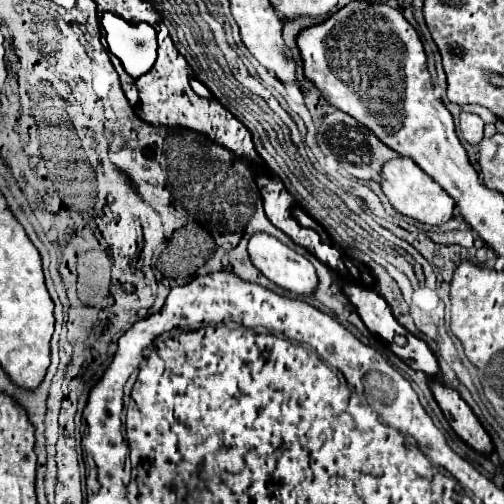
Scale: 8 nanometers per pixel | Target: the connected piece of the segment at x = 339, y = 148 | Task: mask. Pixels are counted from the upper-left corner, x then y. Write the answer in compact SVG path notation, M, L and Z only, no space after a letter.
M334 110L332 114L324 116L322 132L318 134L318 144L320 144L320 150L326 156L336 158L338 164L348 174L352 174L354 178L360 178L360 180L372 180L372 176L380 176L380 170L382 170L384 162L388 162L388 160L398 156L392 148L384 146L366 126L362 126L352 116L344 114L340 110Z

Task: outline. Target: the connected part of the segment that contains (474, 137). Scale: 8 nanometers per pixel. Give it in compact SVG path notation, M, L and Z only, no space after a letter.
M462 112L460 114L460 132L464 136L466 142L470 144L478 144L482 140L482 132L484 132L484 122L480 116L476 114L468 114Z

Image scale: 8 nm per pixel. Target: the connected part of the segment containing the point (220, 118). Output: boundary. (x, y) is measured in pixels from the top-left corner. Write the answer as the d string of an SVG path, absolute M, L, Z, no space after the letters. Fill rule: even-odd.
M156 12L150 16L150 24L156 28L156 34L158 34L158 60L156 60L154 68L150 72L146 72L142 78L132 78L126 74L126 70L122 68L120 62L114 64L116 72L120 74L122 90L128 98L128 102L132 104L134 112L148 124L186 126L186 128L204 132L208 138L212 138L220 146L234 150L238 156L242 156L246 160L258 160L258 154L254 150L254 144L252 144L252 138L250 138L250 132L246 130L246 126L242 126L218 100L202 98L190 88L188 78L192 78L194 74L192 74L188 62L184 60L184 56L172 44L170 36L168 36L168 28L164 26L162 18ZM156 66L160 66L160 72L156 72Z

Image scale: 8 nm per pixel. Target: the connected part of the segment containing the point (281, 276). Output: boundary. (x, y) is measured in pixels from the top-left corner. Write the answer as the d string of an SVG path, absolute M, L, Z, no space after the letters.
M256 232L250 236L248 254L252 264L266 278L290 292L312 294L312 290L318 286L314 266L304 256L266 232Z

